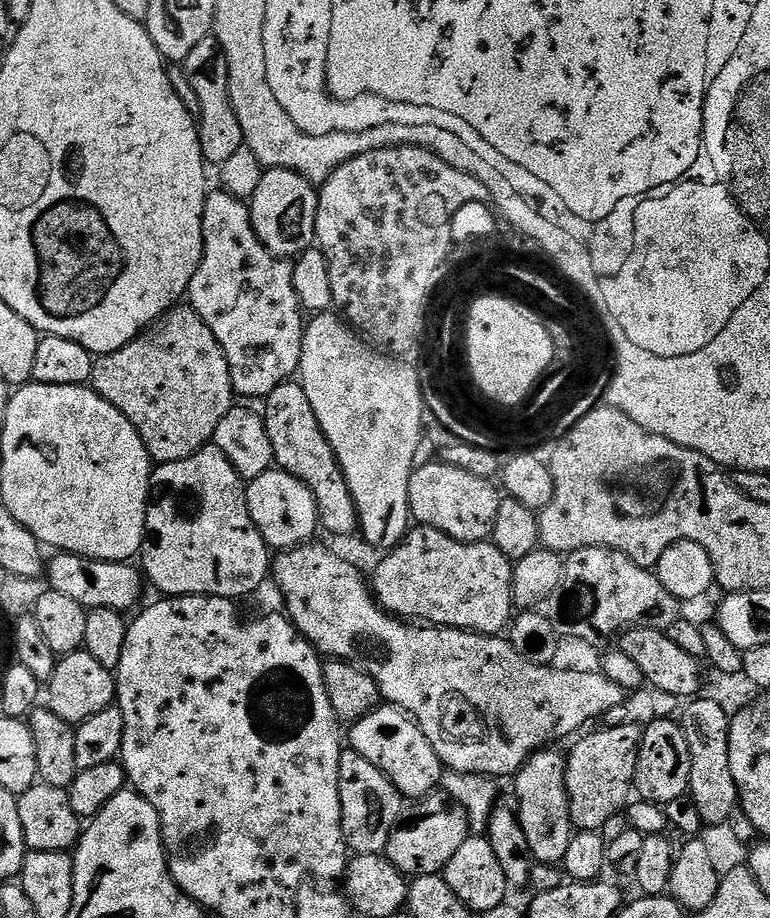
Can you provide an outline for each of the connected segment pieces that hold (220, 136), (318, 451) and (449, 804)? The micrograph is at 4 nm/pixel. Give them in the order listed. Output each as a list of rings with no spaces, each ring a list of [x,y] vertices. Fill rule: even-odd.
[[[215,35],[202,38],[202,42],[198,42],[198,46],[194,46],[194,50],[190,50],[188,57],[183,60],[182,68],[184,68],[184,76],[188,79],[189,86],[192,87],[192,96],[196,99],[200,149],[204,159],[209,165],[223,166],[226,162],[230,162],[230,158],[234,158],[234,154],[238,154],[240,148],[245,147],[245,142],[242,134],[242,122],[238,122],[238,114],[234,114],[234,102],[230,98],[230,78],[228,77],[226,54],[220,43],[216,41]]]
[[[289,382],[278,386],[263,404],[264,425],[270,434],[272,449],[276,455],[275,463],[292,476],[299,477],[311,492],[316,493],[317,515],[321,527],[355,529],[358,524],[356,505],[352,495],[348,493],[344,471],[336,461],[336,451],[330,446],[326,434],[316,421],[314,406],[310,406],[310,398],[306,398],[303,384]]]
[[[444,790],[422,797],[411,808],[412,805],[403,813],[400,823],[394,826],[390,834],[387,858],[398,871],[409,878],[421,874],[443,873],[448,860],[454,857],[455,851],[470,835],[470,812],[455,795]]]

